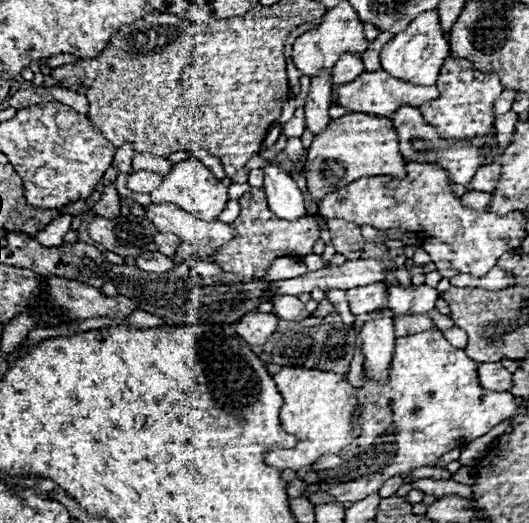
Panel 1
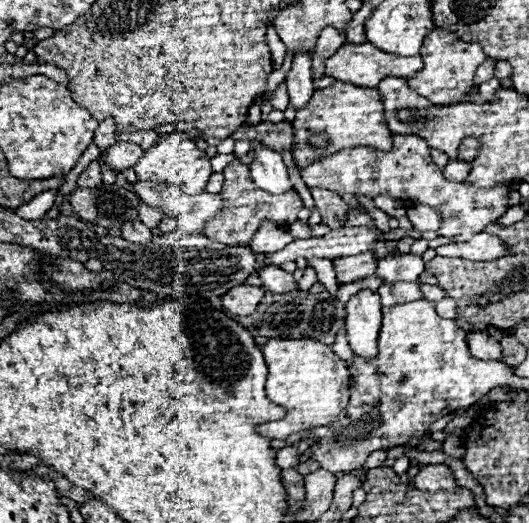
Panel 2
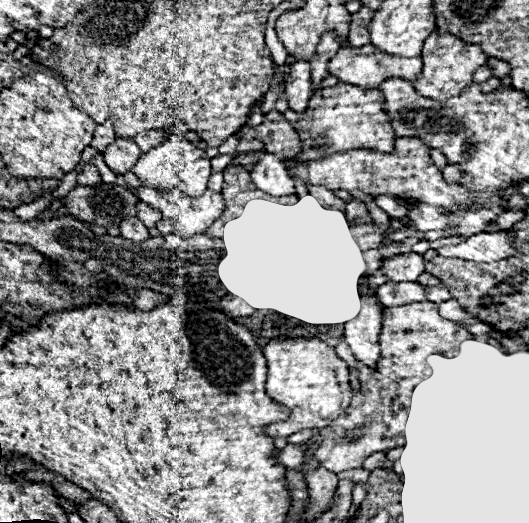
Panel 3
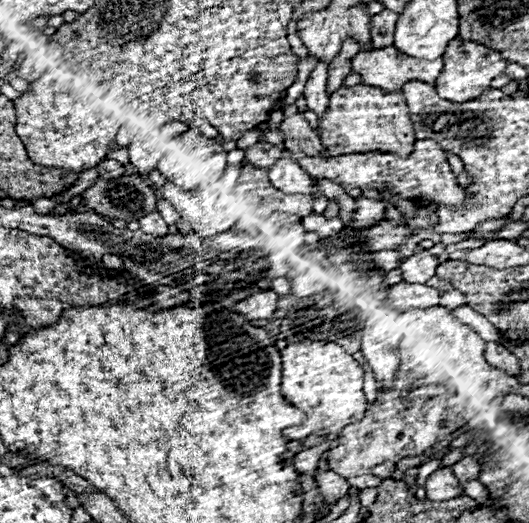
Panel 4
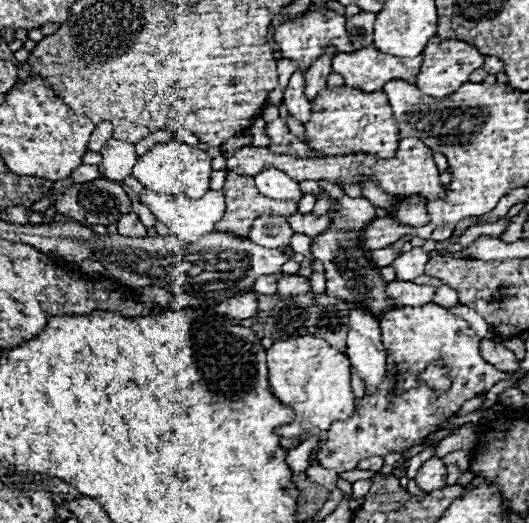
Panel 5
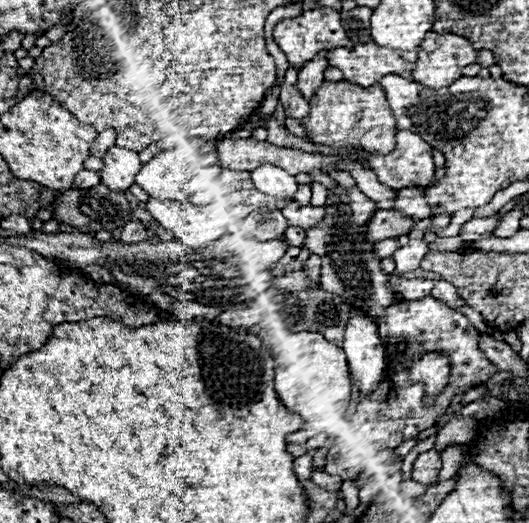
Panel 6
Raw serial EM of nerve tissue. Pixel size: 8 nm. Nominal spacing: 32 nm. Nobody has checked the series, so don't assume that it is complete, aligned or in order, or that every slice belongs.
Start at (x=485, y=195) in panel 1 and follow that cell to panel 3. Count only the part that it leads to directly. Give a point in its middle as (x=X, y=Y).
(x=453, y=173)

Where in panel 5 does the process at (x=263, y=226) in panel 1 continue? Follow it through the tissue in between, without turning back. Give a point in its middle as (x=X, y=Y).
(x=244, y=203)

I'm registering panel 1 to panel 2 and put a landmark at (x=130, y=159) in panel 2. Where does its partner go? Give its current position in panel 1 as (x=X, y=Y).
(x=146, y=187)

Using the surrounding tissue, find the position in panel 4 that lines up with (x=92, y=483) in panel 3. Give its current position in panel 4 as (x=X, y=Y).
(x=102, y=477)

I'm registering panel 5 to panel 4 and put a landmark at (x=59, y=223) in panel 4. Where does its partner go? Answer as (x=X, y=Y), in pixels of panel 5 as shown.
(x=38, y=231)

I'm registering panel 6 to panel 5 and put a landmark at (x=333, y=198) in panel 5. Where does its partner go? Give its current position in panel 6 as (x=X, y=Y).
(x=329, y=191)

